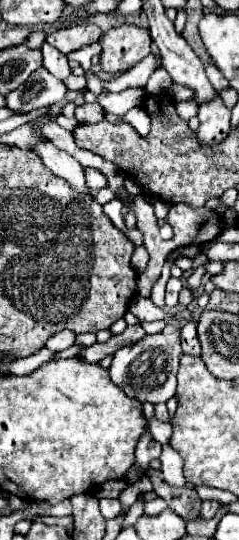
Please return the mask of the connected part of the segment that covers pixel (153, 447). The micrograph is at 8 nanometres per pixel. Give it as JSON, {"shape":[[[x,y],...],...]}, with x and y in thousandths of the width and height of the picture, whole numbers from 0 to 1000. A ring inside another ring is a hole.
{"shape":[[[619,783],[603,809],[586,809],[577,828],[569,828],[569,861],[586,869],[586,880],[611,876],[611,869],[619,869],[619,861],[628,861],[636,850],[669,846],[669,835],[678,835],[678,824],[636,813],[636,806],[628,806],[628,783]]]}

